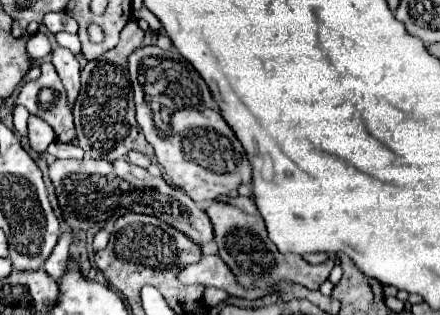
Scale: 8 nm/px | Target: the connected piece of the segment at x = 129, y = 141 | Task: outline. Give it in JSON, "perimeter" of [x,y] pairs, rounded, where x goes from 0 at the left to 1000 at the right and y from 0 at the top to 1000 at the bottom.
{"perimeter":[[[298,60],[293,79],[275,98],[275,130],[261,156],[239,168],[225,194],[202,194],[184,225],[184,295],[166,340],[175,454],[211,505],[275,505],[293,479],[320,479],[334,498],[348,498],[348,467],[330,448],[320,403],[307,384],[302,283],[289,238],[289,181],[325,137],[325,98],[311,79],[311,60]]]}

